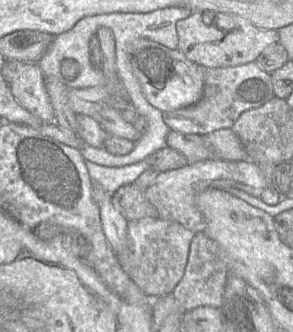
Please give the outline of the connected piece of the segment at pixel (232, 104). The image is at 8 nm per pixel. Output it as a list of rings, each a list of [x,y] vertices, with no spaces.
[[[255,61],[234,67],[204,68],[202,97],[194,104],[177,110],[163,112],[164,123],[173,131],[185,134],[206,135],[216,130],[232,128],[244,111],[258,108],[274,98],[271,74],[262,70]]]

